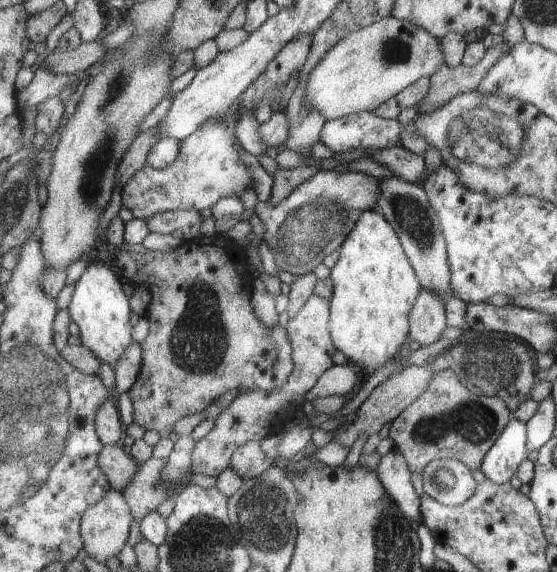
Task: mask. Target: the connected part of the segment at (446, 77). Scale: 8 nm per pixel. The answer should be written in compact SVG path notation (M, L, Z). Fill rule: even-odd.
M505 42L500 46L492 46L472 67L461 64L455 68L449 68L444 64L435 75L429 78L430 87L418 106L418 114L432 113L447 104L454 96L475 91L489 69L510 48L511 46Z

